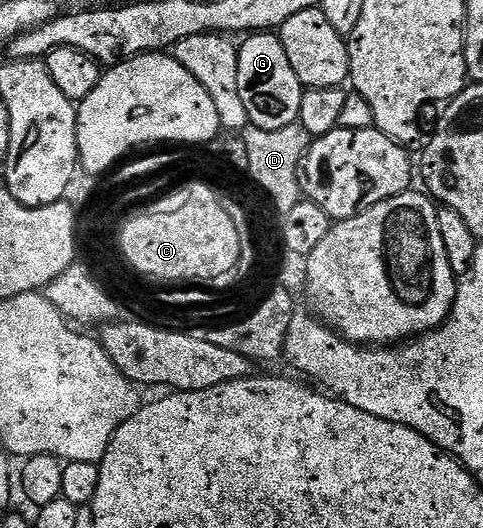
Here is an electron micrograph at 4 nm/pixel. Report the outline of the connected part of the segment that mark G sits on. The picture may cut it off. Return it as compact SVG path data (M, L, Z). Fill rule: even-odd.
M273 33L250 34L238 46L237 56L239 97L243 97L250 124L259 129L283 129L298 122L303 88L299 77L295 77L295 69L291 69L291 61L287 61L280 38Z

